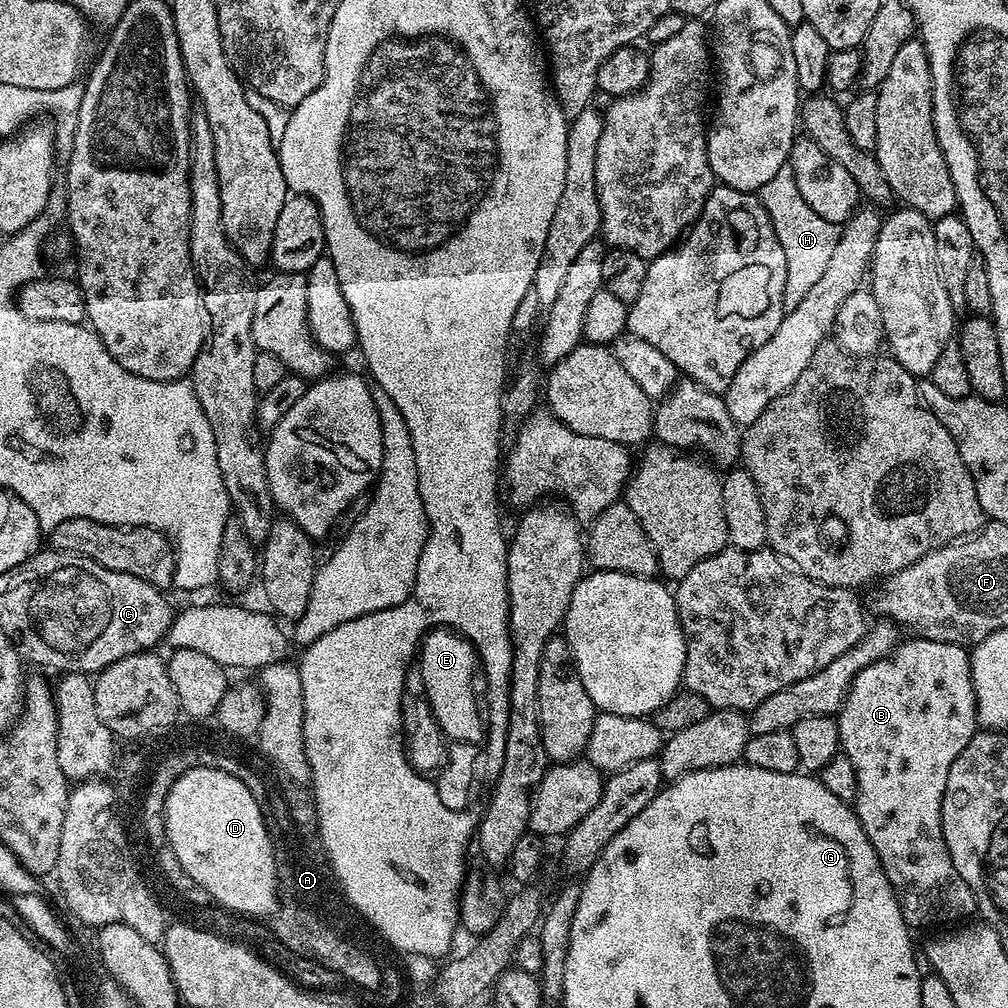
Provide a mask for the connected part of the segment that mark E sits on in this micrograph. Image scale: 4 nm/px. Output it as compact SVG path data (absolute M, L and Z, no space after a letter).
M431 629L421 641L418 664L419 660L418 671L423 678L424 690L445 737L454 742L481 743L486 736L486 722L481 709L478 710L474 688L474 672L478 670L475 645L451 629Z

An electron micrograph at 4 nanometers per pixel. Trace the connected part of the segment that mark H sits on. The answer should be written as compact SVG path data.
M785 166L762 186L758 193L762 206L774 226L774 234L778 234L778 242L782 242L782 250L786 253L786 290L784 291L785 309L798 306L802 298L826 274L826 266L830 266L830 254L834 254L834 246L838 246L840 228L826 222L826 218L818 218L810 206L798 194L798 182L794 182L791 167Z

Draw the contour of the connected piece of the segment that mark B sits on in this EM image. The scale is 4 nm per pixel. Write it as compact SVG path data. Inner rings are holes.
M923 638L911 639L905 644L904 641L897 643L888 655L874 661L870 666L866 666L854 677L851 686L848 687L848 693L844 696L844 703L840 705L836 725L840 731L840 746L843 755L848 756L850 762L854 762L854 774L858 774L858 792L854 801L856 816L866 830L866 838L870 838L870 842L878 854L882 870L894 890L896 901L900 903L904 920L908 923L909 929L917 930L916 928L932 928L935 924L956 926L975 917L978 912L976 899L970 886L966 886L962 874L958 874L958 870L954 870L954 862L950 858L950 850L946 850L946 842L942 834L942 798L946 794L946 774L950 774L950 766L954 766L954 758L958 758L958 754L962 754L962 750L976 735L978 725L976 723L976 695L972 681L972 657L969 649L962 644Z

